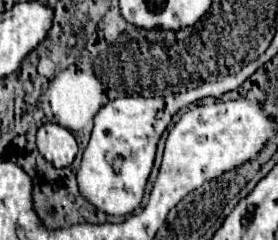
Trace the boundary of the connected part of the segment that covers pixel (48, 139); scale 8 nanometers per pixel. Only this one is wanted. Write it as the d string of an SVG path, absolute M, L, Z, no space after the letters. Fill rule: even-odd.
M47 123L39 127L37 149L57 169L69 167L77 155L75 137L57 123Z

